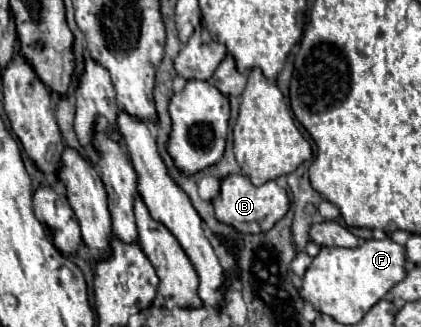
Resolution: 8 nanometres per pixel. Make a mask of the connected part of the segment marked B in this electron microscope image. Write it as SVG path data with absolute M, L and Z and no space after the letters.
M229 174L221 180L221 192L213 200L213 204L215 204L215 216L221 222L231 224L233 228L237 228L243 234L257 234L257 232L269 230L279 218L283 218L287 214L289 196L287 196L285 188L281 188L275 180L269 180L263 186L253 186L247 176Z

